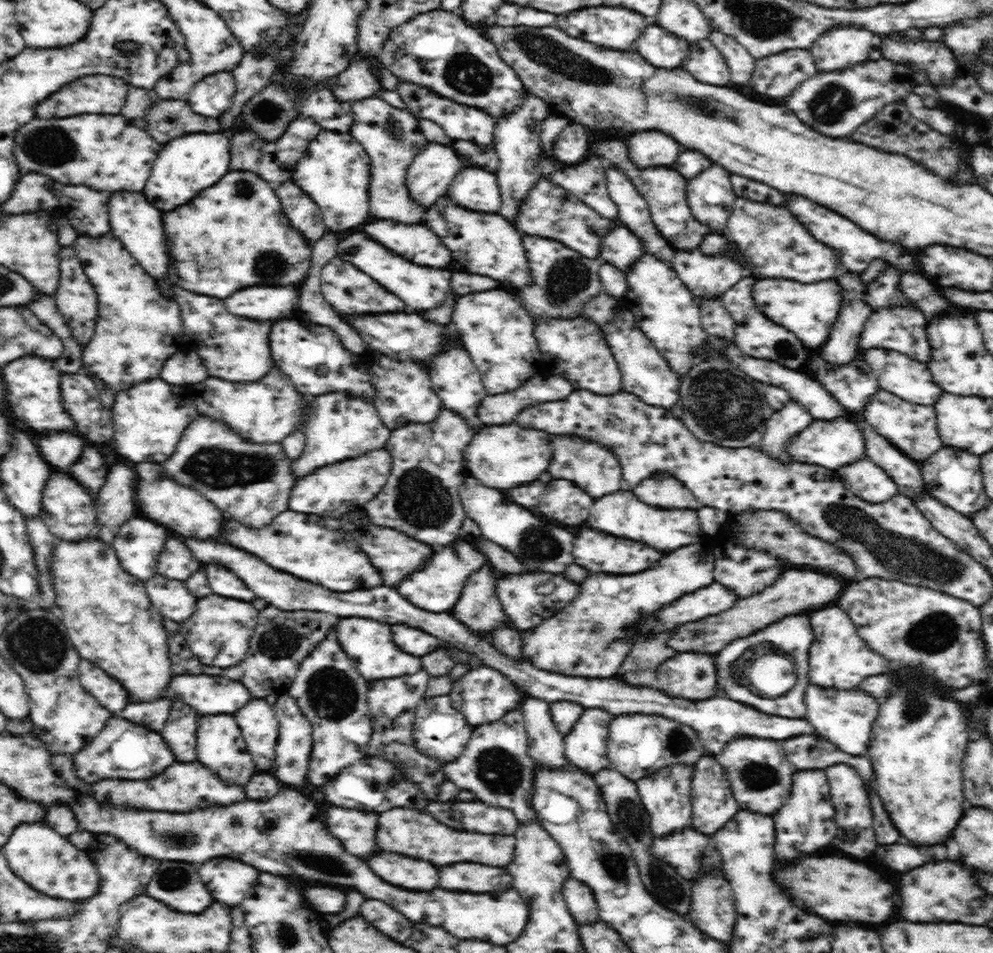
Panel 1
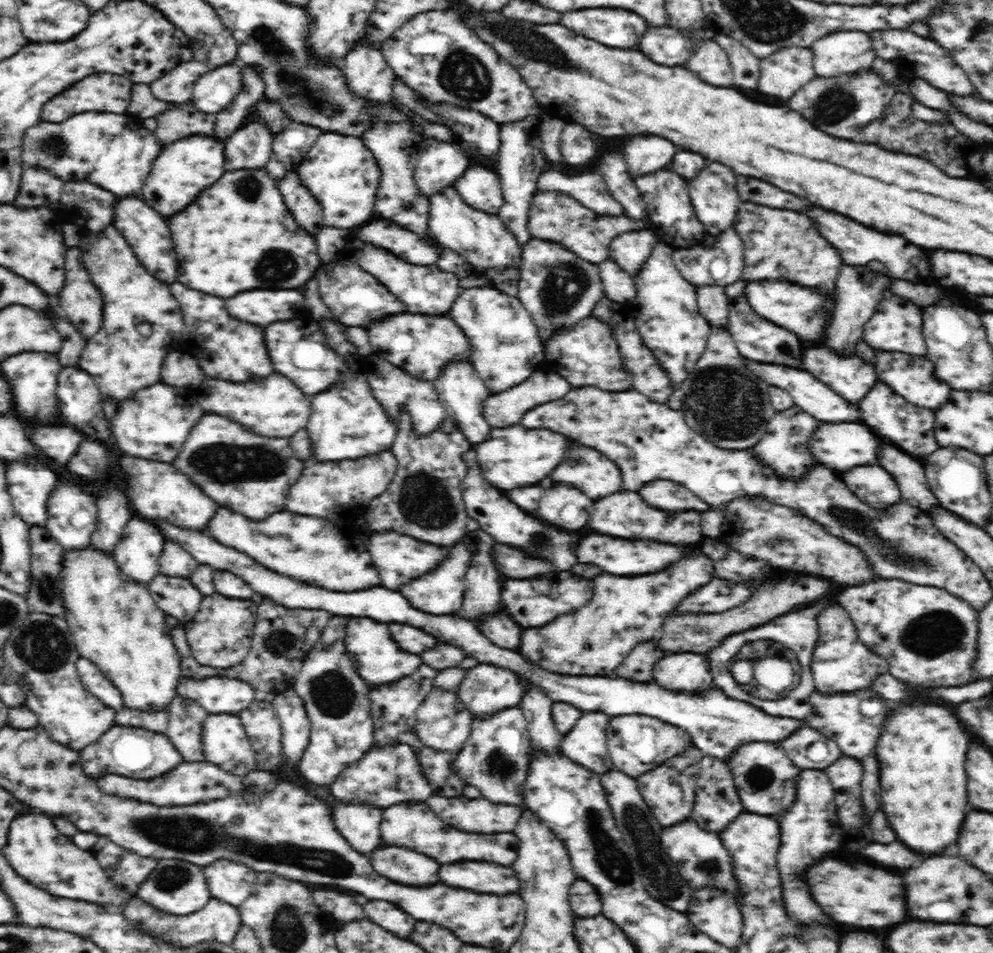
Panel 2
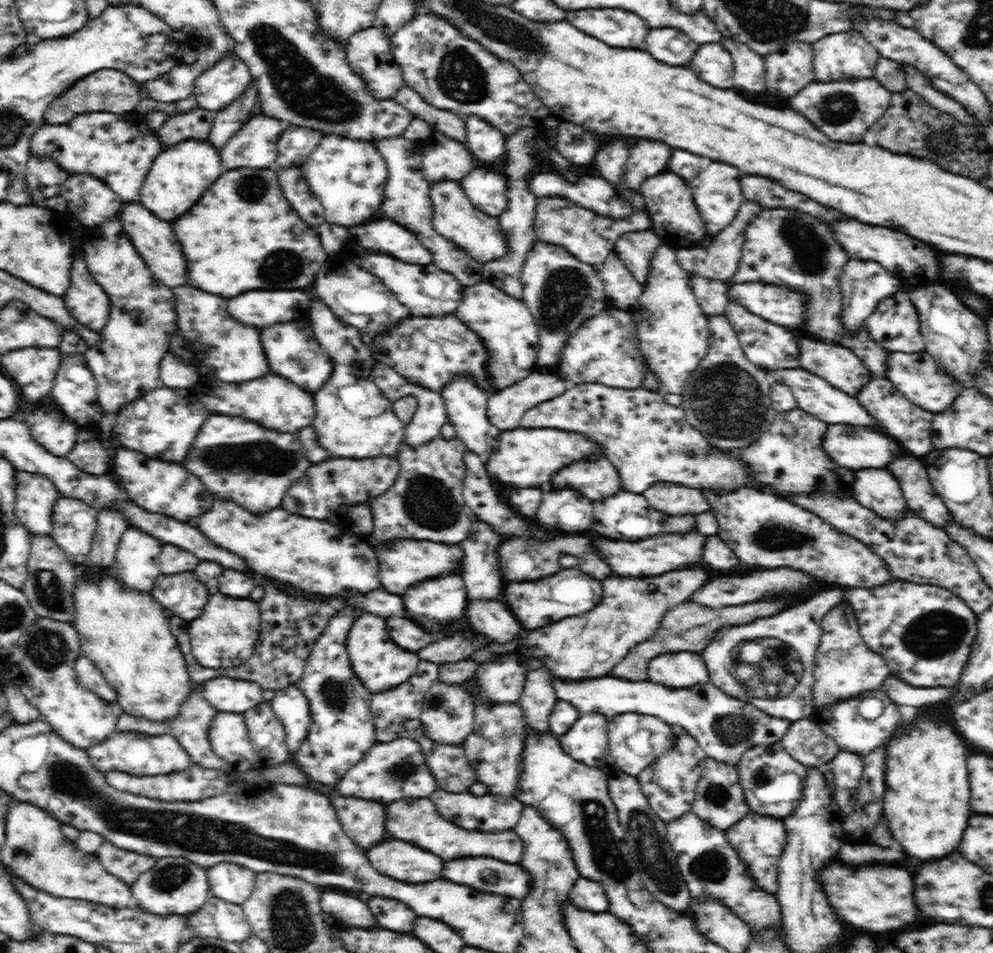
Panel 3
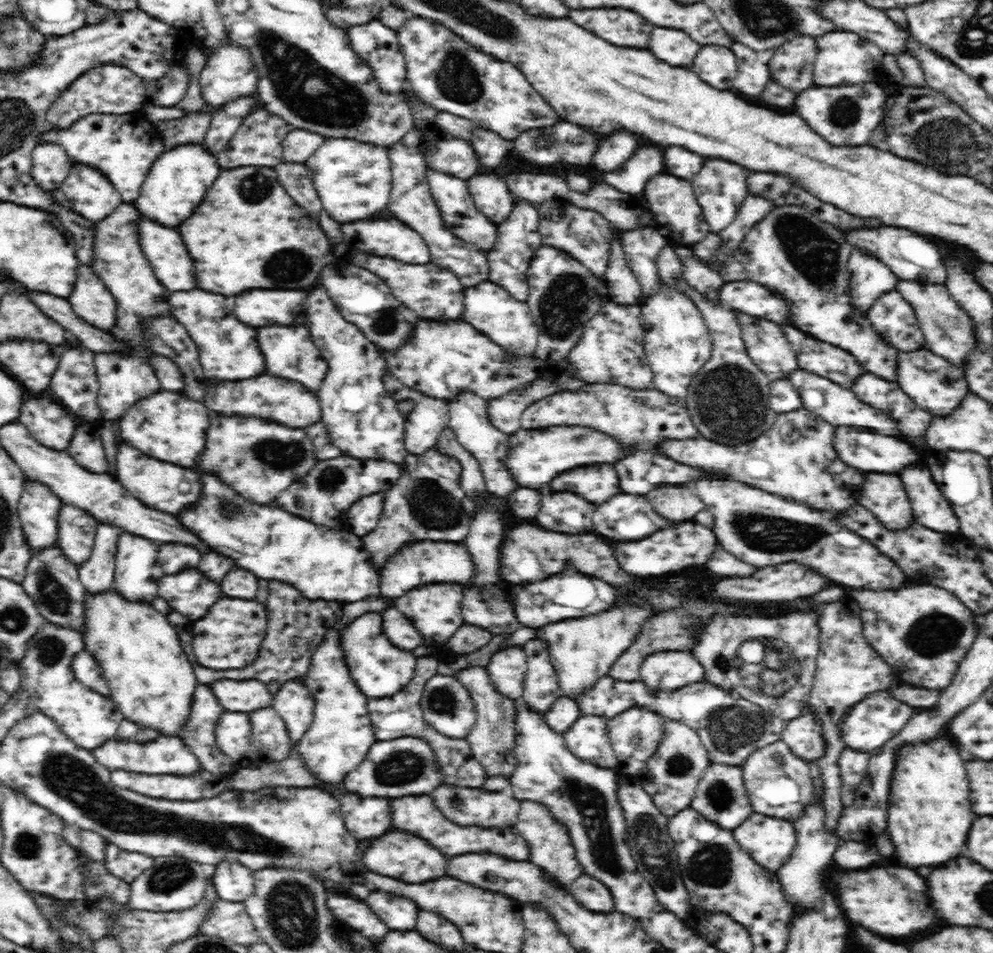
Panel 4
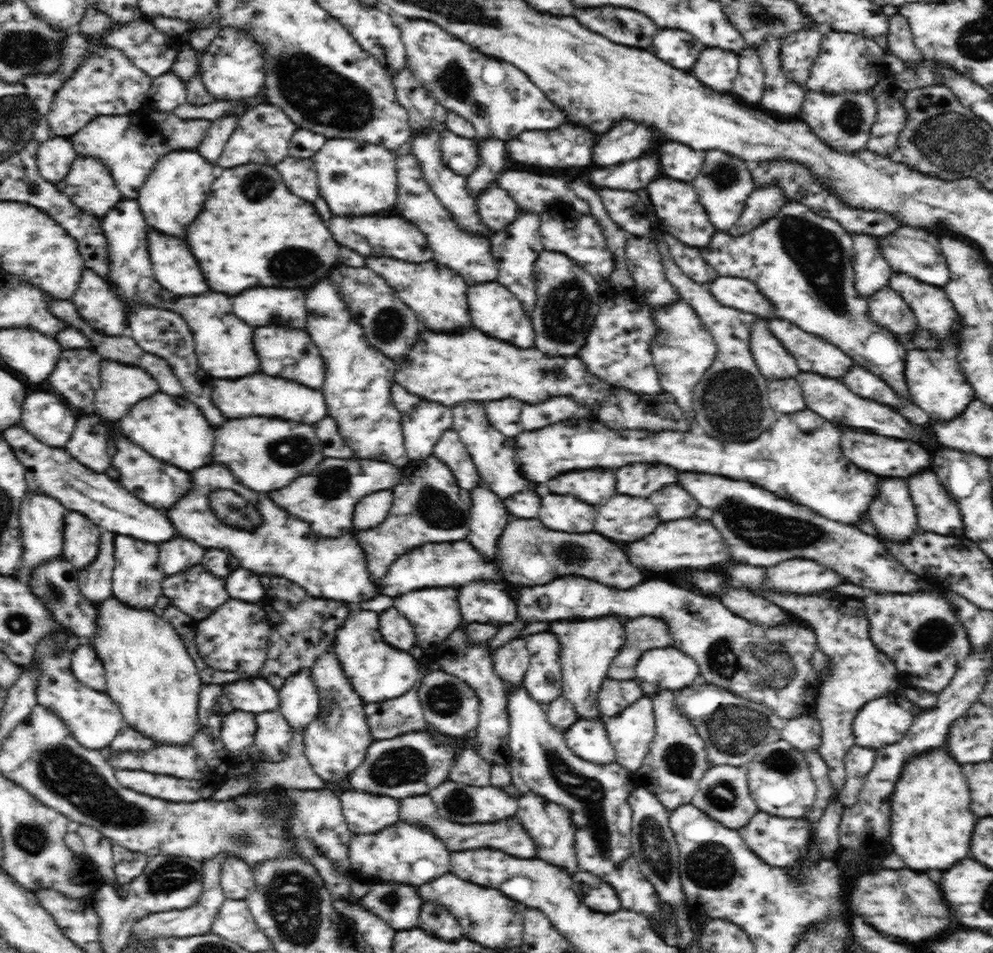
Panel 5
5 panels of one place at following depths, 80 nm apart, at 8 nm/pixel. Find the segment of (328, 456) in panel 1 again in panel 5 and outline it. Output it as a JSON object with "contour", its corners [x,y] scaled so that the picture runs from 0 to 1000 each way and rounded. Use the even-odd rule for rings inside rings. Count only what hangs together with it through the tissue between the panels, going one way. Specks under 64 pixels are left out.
{"contour":[[[324,294],[308,313],[308,346],[322,365],[328,383],[326,403],[322,407],[329,425],[328,437],[334,439],[358,481],[390,485],[404,491],[413,481],[406,465],[405,438],[395,421],[400,384],[371,359],[368,346],[355,337],[338,302],[332,294]]]}

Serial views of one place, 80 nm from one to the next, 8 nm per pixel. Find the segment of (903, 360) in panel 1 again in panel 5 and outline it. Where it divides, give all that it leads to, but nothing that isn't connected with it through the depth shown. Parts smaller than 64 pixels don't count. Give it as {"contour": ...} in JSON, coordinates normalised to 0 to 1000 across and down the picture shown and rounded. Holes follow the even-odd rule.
{"contour":[[[914,365],[911,376],[912,404],[915,405],[918,420],[937,434],[939,441],[959,441],[971,428],[975,422],[982,418],[981,408],[974,400],[968,382],[963,375],[957,375],[942,366],[920,366]]]}

